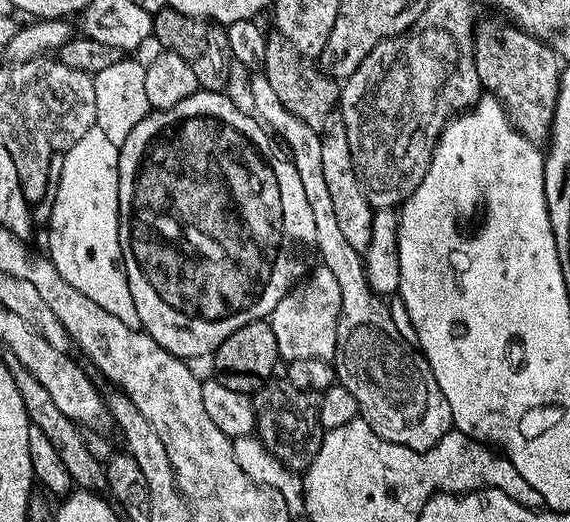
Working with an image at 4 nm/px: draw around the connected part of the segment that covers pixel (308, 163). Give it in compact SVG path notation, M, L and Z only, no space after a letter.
M257 72L252 76L254 78L249 82L252 109L274 135L277 133L285 141L284 149L295 172L299 172L303 192L307 192L307 204L311 204L315 216L316 253L320 265L331 268L335 280L339 280L341 311L337 317L337 347L333 349L331 359L336 381L355 396L358 415L378 437L412 450L429 450L453 429L451 404L447 404L447 396L443 396L424 354L410 339L409 343L397 327L392 312L385 307L386 299L369 287L362 255L347 244L339 228L323 177L323 144L318 127L299 120L295 112L287 112L264 73Z

